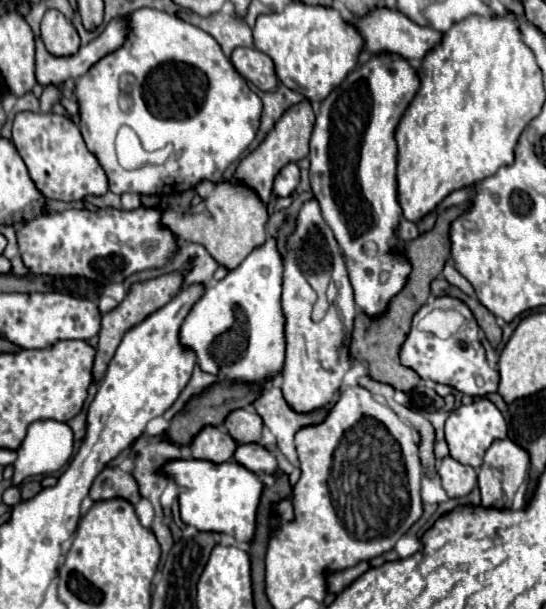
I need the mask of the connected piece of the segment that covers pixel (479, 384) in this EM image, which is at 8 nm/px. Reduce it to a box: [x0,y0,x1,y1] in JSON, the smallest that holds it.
[399,312,499,396]

